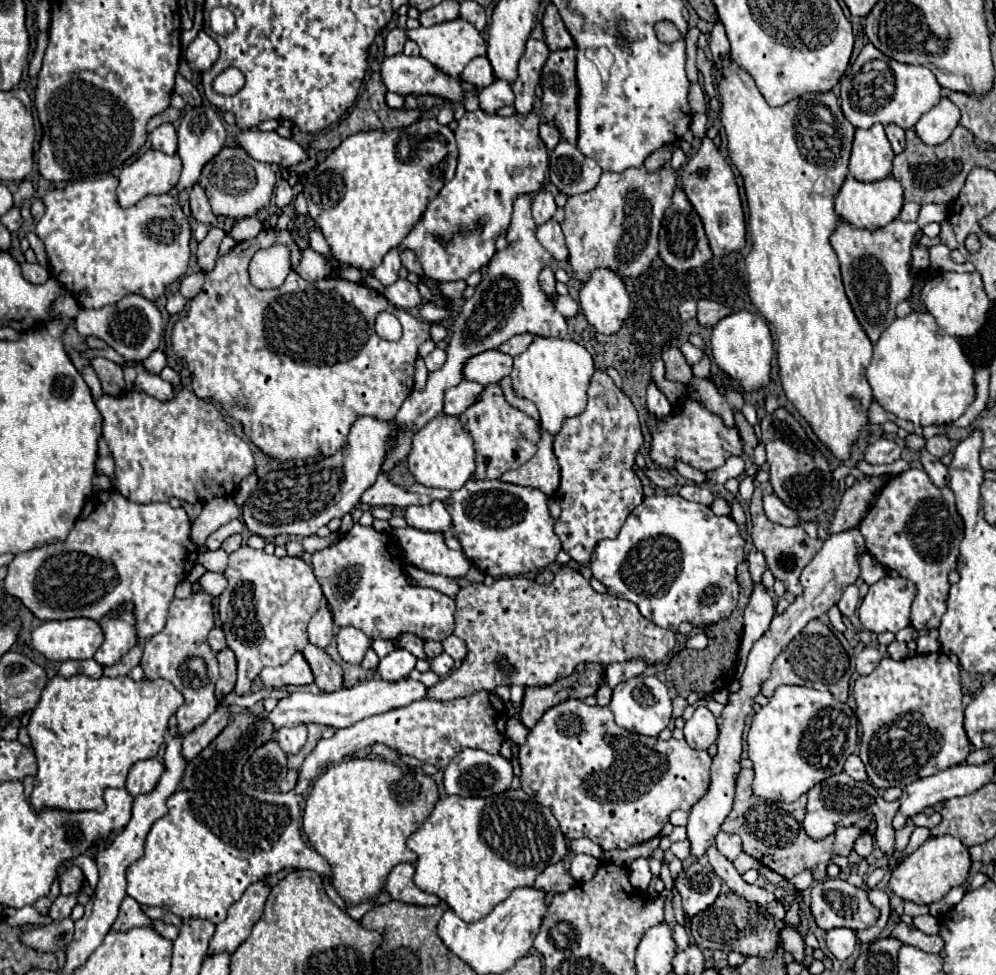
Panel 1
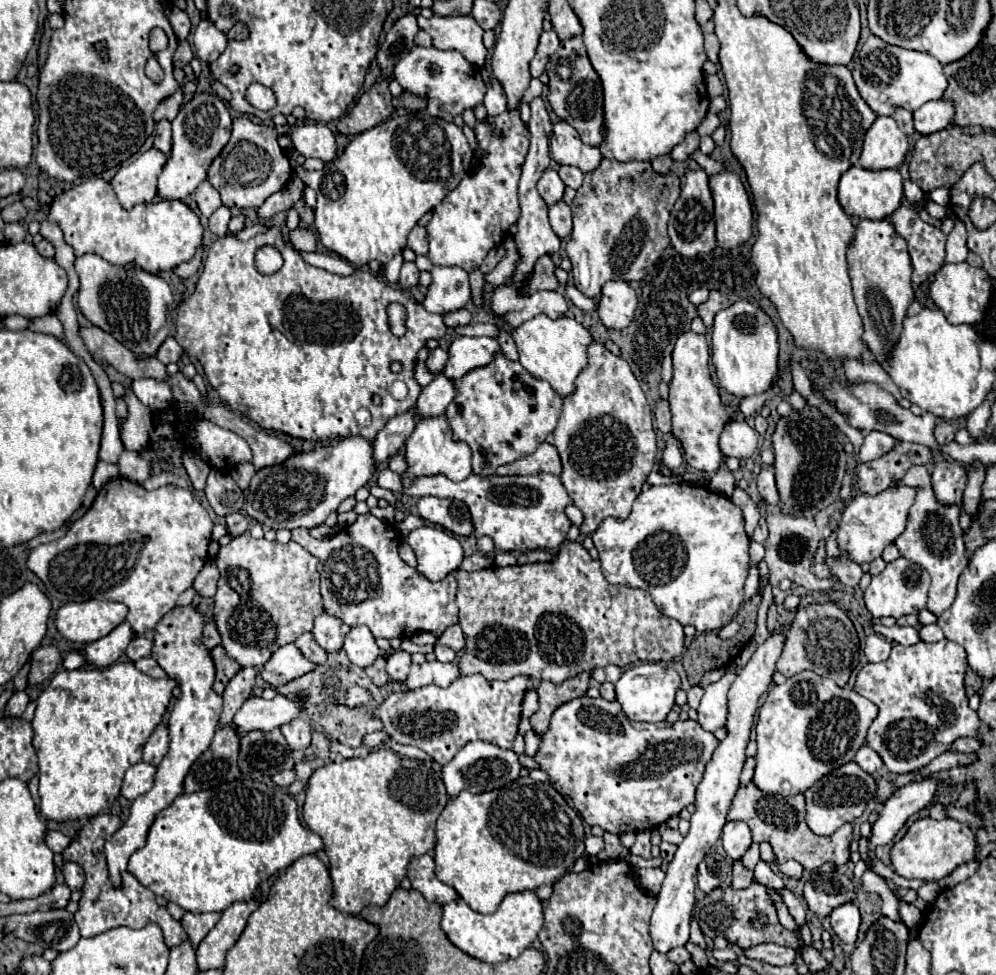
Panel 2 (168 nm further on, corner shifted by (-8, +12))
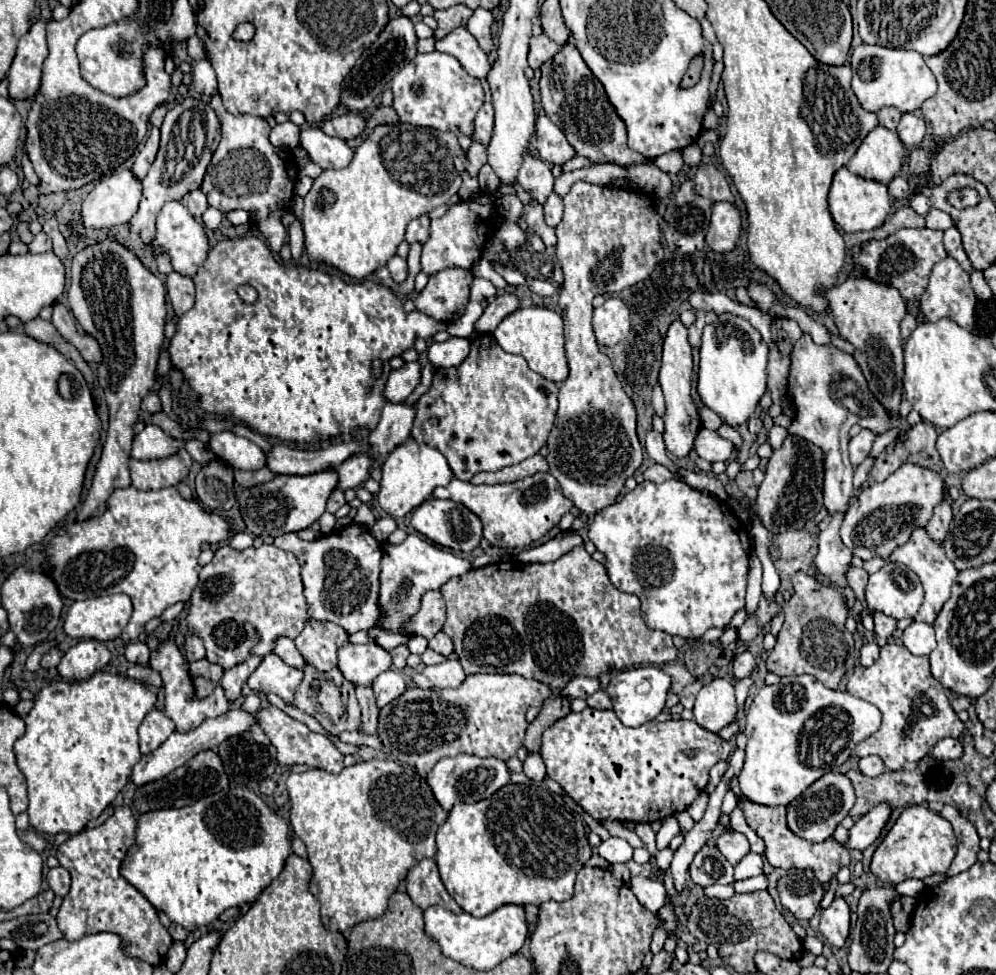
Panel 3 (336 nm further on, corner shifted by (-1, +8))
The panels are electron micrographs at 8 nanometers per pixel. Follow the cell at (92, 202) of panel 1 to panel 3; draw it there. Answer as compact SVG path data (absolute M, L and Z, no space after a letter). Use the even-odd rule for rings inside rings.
M177 200L167 202L157 216L157 244L163 246L171 254L173 268L183 276L195 276L197 268L205 262L207 252L209 252L209 240L207 240L203 224L199 224L187 212L187 208Z

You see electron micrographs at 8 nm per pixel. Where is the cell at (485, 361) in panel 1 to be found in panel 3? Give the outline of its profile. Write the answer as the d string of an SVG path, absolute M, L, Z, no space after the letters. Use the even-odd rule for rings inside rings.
M449 338L445 342L433 342L427 348L427 358L433 366L439 368L451 368L457 366L465 360L465 356L469 354L469 340L465 338Z

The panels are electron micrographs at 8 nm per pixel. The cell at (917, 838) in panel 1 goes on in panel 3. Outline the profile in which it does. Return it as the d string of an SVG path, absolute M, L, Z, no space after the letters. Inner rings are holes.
M943 806L941 816L945 816L953 824L953 830L955 830L957 842L959 842L957 856L945 874L945 876L955 876L955 874L967 870L969 866L973 866L977 862L979 836L977 836L973 822L969 818L965 818L955 806Z

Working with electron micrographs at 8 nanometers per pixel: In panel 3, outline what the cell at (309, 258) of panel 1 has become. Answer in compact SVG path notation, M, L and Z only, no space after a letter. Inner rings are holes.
M215 94L209 104L217 112L217 118L221 122L221 142L207 168L201 192L207 196L209 206L221 210L223 214L235 208L249 210L253 214L253 224L264 236L268 246L273 252L279 253L287 238L287 228L281 224L281 218L289 210L295 194L295 162L293 158L289 158L287 166L287 162L279 156L277 148L269 142L271 128L263 118L249 114L229 114L221 104L219 94Z

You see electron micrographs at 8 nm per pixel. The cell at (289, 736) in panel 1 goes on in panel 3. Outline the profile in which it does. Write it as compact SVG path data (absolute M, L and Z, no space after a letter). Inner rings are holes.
M277 706L259 708L257 710L257 724L269 736L271 744L277 748L277 762L281 766L305 764L305 766L311 766L311 768L323 768L331 774L337 774L337 772L343 770L343 754L333 746L333 742L327 736L311 732L305 724L293 720L289 714L285 714Z

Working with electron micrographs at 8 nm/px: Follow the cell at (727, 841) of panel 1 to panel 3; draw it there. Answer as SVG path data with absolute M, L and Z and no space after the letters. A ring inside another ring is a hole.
M729 830L717 838L717 848L735 866L749 852L749 840L743 834Z

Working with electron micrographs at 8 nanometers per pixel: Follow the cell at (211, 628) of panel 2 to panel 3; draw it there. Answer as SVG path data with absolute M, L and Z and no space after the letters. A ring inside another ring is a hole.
M191 634L185 636L185 658L187 658L187 662L195 662L195 660L205 658L205 648L203 648L201 638L191 636Z

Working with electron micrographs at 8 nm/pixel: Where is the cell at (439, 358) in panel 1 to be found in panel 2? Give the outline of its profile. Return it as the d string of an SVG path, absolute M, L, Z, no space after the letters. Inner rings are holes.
M438 346L434 350L430 350L430 356L426 360L426 366L432 370L432 372L440 372L444 368L444 364L448 362L448 350Z

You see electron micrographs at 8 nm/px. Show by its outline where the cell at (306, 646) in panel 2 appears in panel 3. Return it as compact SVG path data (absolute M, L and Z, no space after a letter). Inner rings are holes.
M279 638L273 652L275 652L285 664L289 664L289 666L293 666L293 668L303 670L305 664L307 664L307 662L303 660L303 656L297 652L297 646L295 646L295 642L293 642L291 638Z

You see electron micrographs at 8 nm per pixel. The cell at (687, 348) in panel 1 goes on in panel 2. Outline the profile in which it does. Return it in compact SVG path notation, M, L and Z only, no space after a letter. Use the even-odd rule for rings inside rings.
M684 332L672 352L673 376L668 398L672 410L672 434L682 444L684 460L688 466L706 474L716 472L726 460L720 450L720 434L736 418L736 410L722 400L720 388L712 382L709 362L710 348L706 338L702 334Z

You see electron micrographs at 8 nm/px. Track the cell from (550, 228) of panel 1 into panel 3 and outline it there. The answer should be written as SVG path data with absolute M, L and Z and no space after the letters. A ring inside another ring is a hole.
M553 192L547 198L547 202L543 204L543 212L545 212L545 222L555 228L561 222L561 216L563 216L563 198Z

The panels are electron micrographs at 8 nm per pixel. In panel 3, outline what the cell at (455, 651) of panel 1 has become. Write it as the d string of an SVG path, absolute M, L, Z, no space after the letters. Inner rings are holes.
M437 632L437 634L429 640L429 648L435 650L435 652L439 652L439 654L443 654L443 656L447 658L447 656L453 652L453 642L451 642L451 638L449 638L447 634Z

